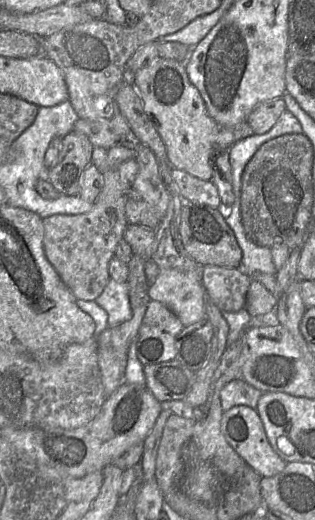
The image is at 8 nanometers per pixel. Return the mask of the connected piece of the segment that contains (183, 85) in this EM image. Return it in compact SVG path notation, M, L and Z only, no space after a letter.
M158 57L134 74L133 85L166 147L169 165L203 181L212 181L213 159L217 154L254 135L247 122L224 127L209 115L199 91L188 78L185 62Z

